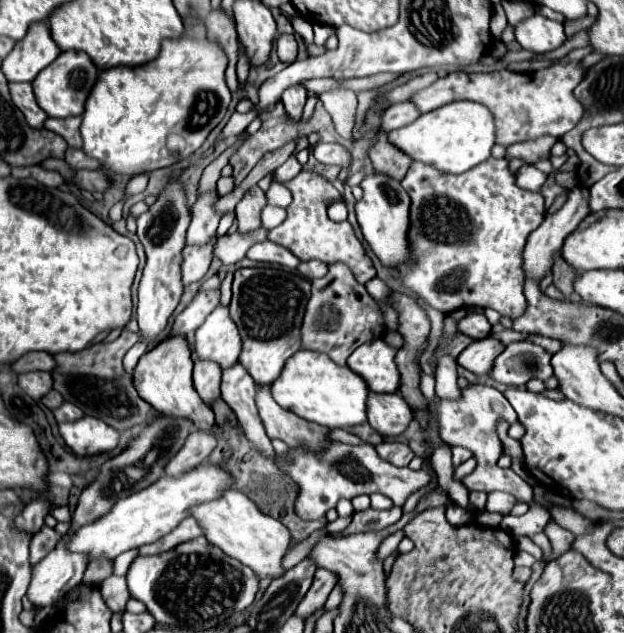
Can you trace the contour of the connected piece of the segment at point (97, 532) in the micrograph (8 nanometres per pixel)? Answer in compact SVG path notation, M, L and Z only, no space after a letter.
M204 462L198 468L192 468L190 472L184 472L182 476L162 476L152 486L122 498L114 504L114 508L98 518L96 522L82 526L68 542L68 550L72 552L84 552L90 554L90 560L94 558L110 558L114 560L122 552L130 548L140 548L142 544L150 544L168 532L172 532L184 518L190 516L190 508L198 506L206 500L214 500L226 492L226 488L232 488L232 476L218 468L218 464Z

